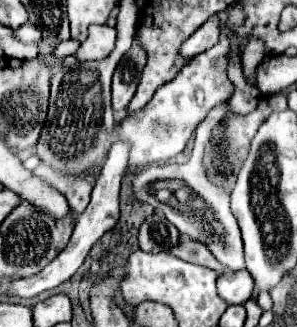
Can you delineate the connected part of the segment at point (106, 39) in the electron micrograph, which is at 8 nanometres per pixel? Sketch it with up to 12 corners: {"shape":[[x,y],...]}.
{"shape":[[90,26],[74,56],[102,60],[114,50],[116,28]]}

